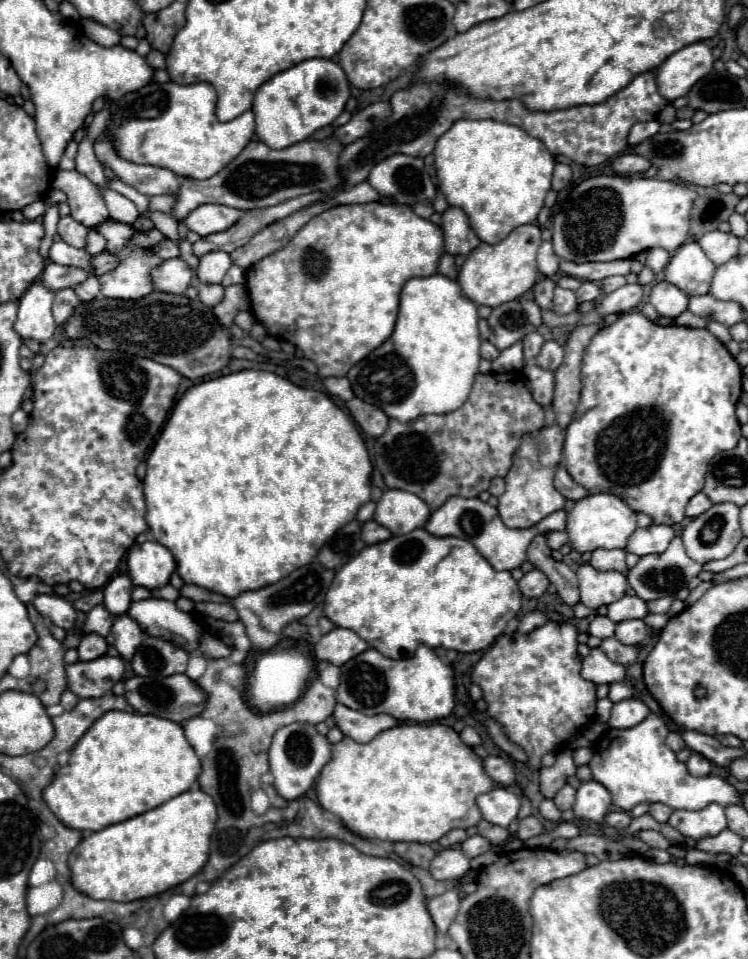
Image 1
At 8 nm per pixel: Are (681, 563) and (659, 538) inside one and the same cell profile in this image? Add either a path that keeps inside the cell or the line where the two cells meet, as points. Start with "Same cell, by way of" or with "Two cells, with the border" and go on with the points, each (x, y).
Two cells, with the border (640, 557), (643, 557), (644, 555), (664, 553), (664, 551), (666, 551), (666, 549), (670, 546), (670, 543), (678, 535)

